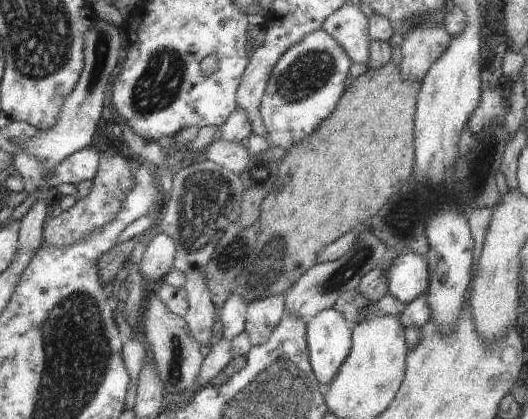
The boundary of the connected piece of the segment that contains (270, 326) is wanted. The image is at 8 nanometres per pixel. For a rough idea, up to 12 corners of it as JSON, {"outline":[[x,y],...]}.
{"outline":[[287,296],[249,305],[247,332],[266,345],[286,315]]}

